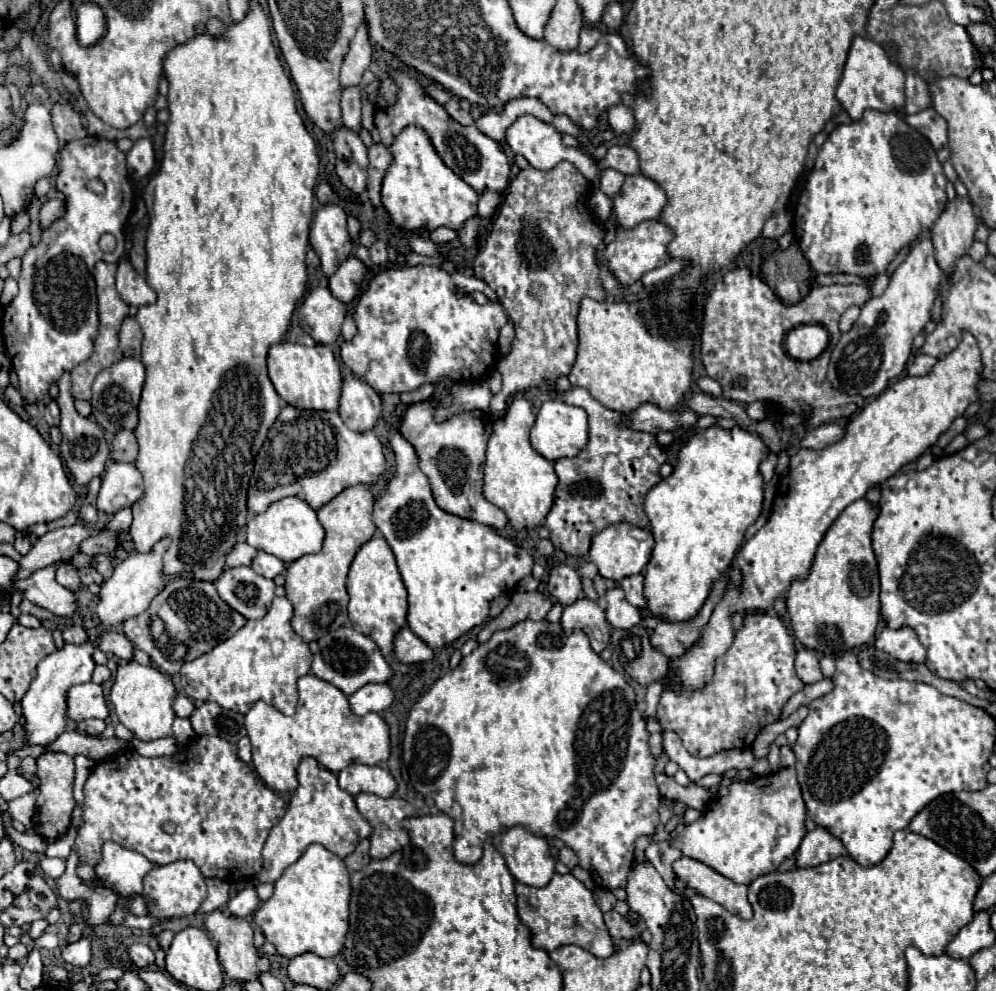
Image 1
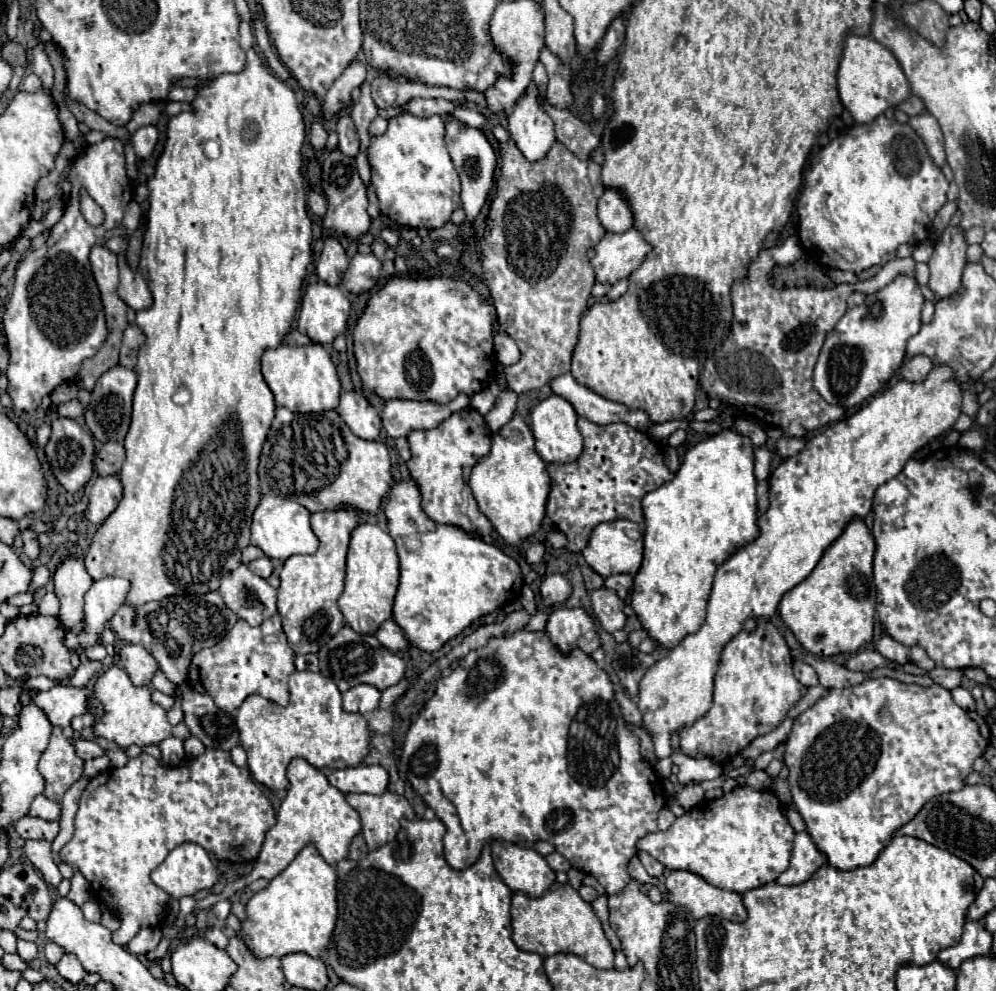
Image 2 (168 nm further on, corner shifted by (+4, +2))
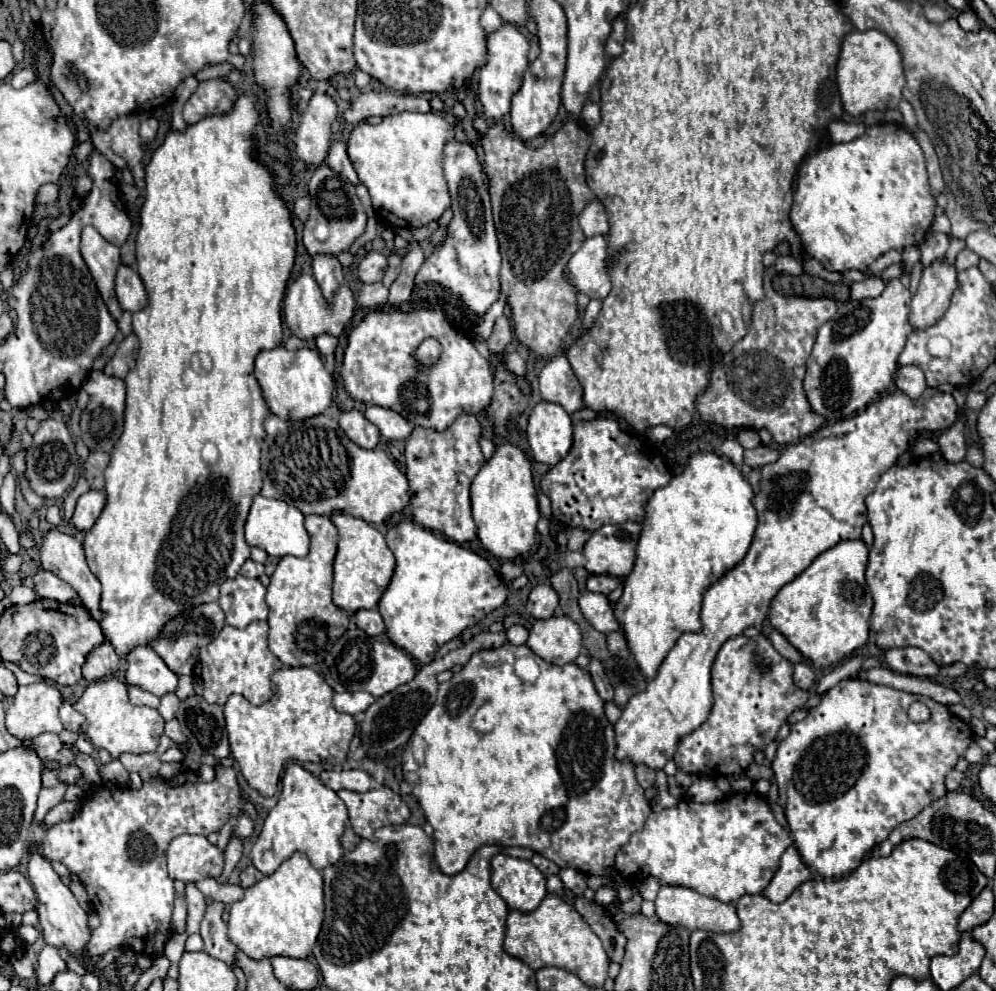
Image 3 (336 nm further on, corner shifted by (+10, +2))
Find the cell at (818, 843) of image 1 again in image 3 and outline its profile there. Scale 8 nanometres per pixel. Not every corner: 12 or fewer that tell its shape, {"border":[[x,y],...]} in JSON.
{"border":[[789,846],[779,870],[763,890],[771,902],[783,902],[813,872]]}

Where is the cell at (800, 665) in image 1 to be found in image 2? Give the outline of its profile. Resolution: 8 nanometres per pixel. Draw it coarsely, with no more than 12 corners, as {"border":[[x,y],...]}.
{"border":[[793,662],[793,672],[803,686],[817,686],[817,672],[805,662]]}

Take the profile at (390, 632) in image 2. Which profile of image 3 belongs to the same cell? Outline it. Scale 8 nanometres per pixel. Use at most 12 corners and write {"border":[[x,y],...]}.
{"border":[[359,610],[357,626],[369,636],[385,634],[385,622],[377,610]]}

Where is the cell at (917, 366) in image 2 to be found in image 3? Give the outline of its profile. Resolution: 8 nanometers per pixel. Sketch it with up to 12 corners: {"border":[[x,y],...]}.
{"border":[[899,366],[895,386],[919,398],[927,382],[919,366]]}

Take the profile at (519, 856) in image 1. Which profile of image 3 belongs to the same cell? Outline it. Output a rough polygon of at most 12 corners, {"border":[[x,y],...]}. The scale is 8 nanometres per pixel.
{"border":[[501,852],[491,886],[509,908],[535,910],[547,896],[539,868]]}

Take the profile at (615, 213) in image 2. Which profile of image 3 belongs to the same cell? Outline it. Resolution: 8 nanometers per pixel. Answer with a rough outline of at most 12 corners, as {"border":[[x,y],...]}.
{"border":[[593,200],[581,212],[585,236],[609,232],[603,202]]}

